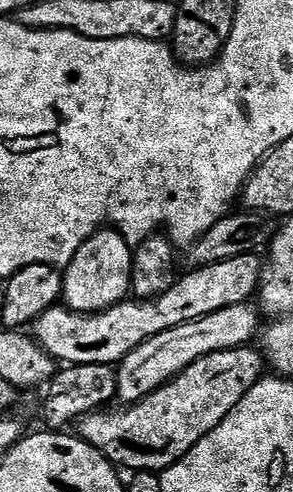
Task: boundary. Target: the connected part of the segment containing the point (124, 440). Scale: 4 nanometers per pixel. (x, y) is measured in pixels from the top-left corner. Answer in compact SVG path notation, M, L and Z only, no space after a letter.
M253 345L237 346L231 350L217 350L208 356L200 356L200 360L188 364L188 368L181 370L171 382L165 382L159 390L144 396L140 401L129 403L119 414L106 414L110 412L105 409L95 410L93 414L85 414L77 423L76 434L123 471L126 469L130 470L129 472L139 470L161 472L180 461L201 438L208 436L208 432L212 432L212 428L220 425L224 416L232 412L232 408L262 377L264 377L264 358Z

